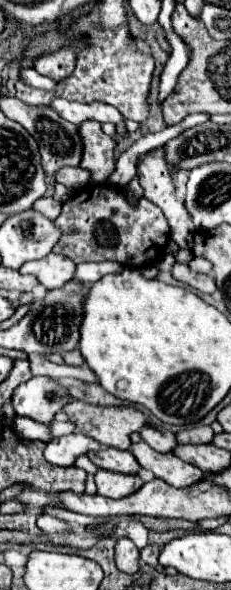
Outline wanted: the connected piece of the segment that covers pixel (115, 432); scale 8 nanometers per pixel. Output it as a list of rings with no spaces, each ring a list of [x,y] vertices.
[[[71,399],[63,413],[77,431],[97,439],[101,445],[129,449],[129,435],[145,425],[143,413],[135,407],[103,407],[81,399]]]

